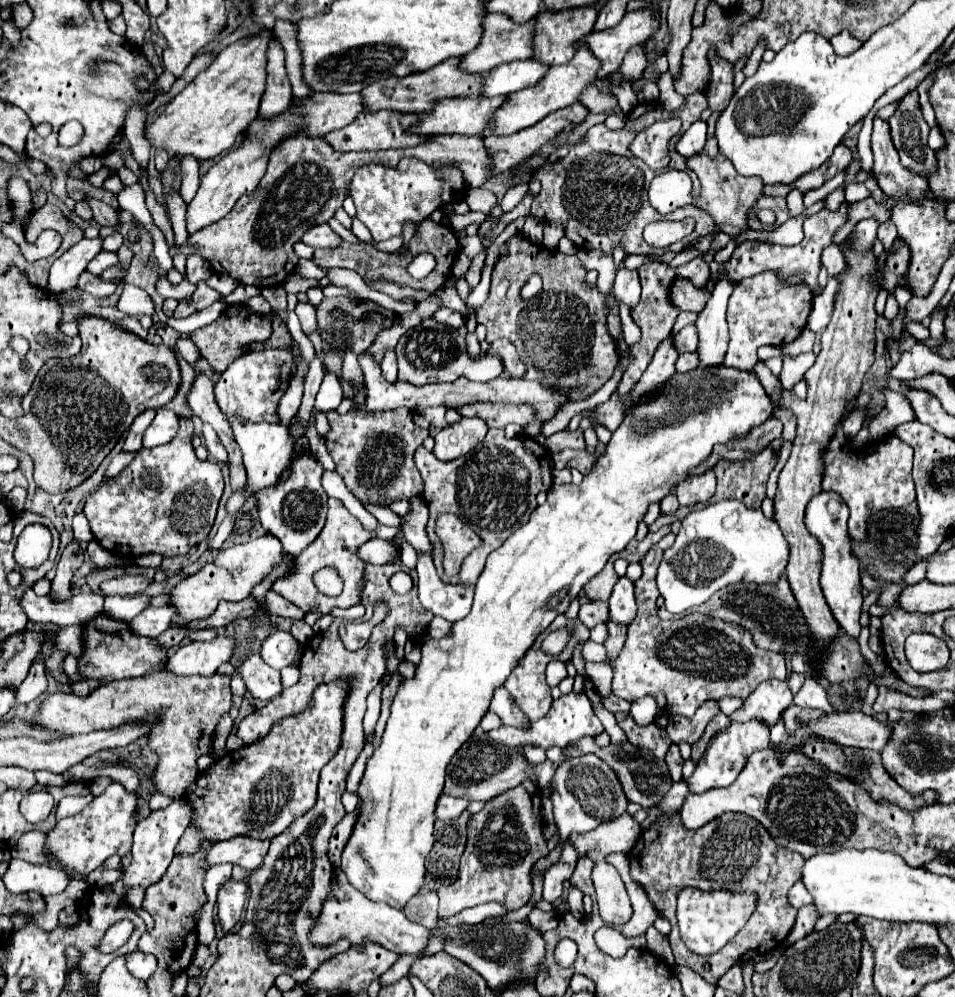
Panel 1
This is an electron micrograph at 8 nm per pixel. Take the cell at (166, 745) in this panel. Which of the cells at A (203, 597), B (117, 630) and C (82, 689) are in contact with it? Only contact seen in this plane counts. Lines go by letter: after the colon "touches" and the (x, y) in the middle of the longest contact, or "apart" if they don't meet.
A: apart
B: touches (121, 678)
C: touches (78, 695)

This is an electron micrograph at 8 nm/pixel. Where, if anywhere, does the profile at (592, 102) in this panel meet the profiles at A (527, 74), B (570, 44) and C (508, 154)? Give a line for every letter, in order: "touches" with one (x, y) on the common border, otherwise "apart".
A: apart
B: apart
C: touches (585, 106)

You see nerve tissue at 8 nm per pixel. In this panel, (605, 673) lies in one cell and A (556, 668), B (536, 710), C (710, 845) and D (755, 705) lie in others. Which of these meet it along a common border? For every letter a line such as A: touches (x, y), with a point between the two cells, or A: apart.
A: apart
B: apart
C: apart
D: apart

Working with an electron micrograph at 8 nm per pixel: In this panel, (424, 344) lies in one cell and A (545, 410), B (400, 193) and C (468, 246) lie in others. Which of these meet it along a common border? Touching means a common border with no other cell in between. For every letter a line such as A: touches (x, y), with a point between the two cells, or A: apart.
A: touches (449, 381)
B: apart
C: apart

